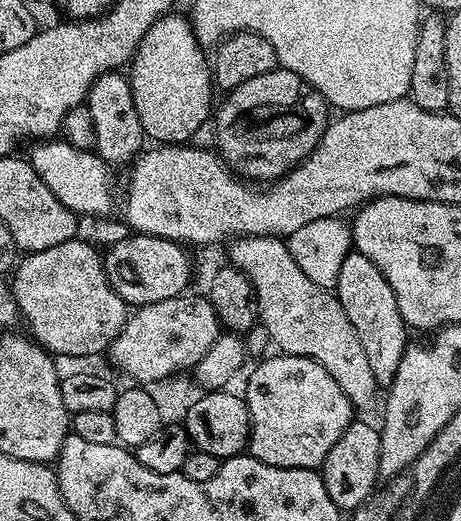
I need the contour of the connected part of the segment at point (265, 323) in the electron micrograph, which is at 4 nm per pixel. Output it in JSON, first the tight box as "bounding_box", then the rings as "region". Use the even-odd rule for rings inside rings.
{"bounding_box":[228,236,379,409],"region":[[[243,236],[240,240],[232,241],[228,245],[229,260],[232,267],[237,268],[251,282],[251,286],[257,295],[257,314],[260,327],[265,327],[265,332],[278,344],[280,351],[287,356],[302,356],[319,362],[339,382],[339,386],[354,409],[365,408],[377,396],[379,385],[377,376],[373,373],[371,362],[367,362],[367,353],[363,351],[363,342],[359,342],[359,334],[355,334],[355,326],[351,326],[351,318],[343,310],[343,306],[337,301],[336,295],[328,288],[315,286],[299,265],[295,258],[291,258],[291,250],[288,243],[279,236]]]}

